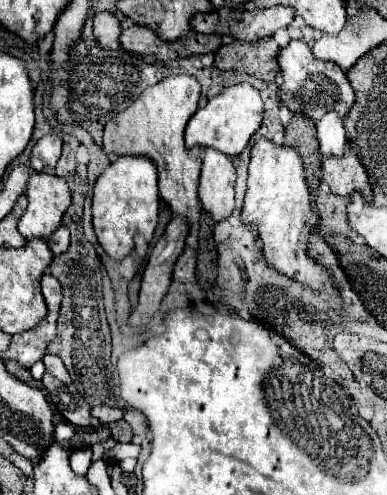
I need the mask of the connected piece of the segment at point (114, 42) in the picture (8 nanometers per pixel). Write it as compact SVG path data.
M97 12L93 16L93 32L95 38L99 38L99 44L109 50L117 50L121 46L121 22L111 12Z

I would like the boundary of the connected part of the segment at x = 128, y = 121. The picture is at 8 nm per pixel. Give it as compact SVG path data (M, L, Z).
M173 74L157 84L149 86L127 110L121 110L105 124L103 150L125 156L141 154L149 156L157 164L159 172L159 194L171 206L175 214L187 218L189 224L199 222L199 198L197 182L201 170L201 148L187 148L183 140L189 118L199 108L201 84L193 74Z

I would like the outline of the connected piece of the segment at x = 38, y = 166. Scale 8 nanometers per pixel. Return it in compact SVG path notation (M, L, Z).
M55 134L43 136L31 152L31 168L37 172L53 172L59 156L61 156L61 138Z

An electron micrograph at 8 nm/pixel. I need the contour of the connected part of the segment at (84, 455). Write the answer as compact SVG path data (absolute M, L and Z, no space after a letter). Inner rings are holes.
M83 448L83 450L73 450L71 454L71 468L77 474L85 474L91 466L91 448Z

